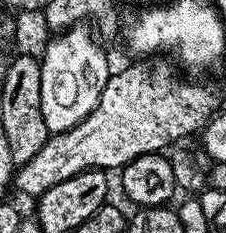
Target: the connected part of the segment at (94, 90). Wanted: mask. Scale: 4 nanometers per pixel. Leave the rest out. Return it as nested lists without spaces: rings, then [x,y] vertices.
[[[74,26],[54,35],[46,46],[41,61],[41,105],[43,122],[50,134],[66,132],[71,126],[79,126],[99,102],[111,75],[105,52],[93,41],[88,27]]]

